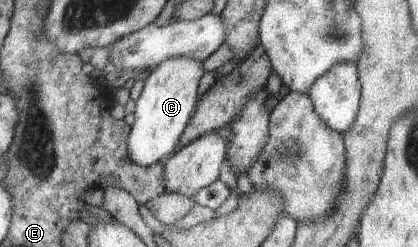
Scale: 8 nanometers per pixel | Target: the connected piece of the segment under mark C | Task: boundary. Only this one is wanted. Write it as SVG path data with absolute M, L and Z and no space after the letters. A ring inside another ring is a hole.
M189 56L169 58L151 70L141 98L136 102L135 120L127 139L129 156L133 162L149 167L163 163L167 160L167 156L170 157L177 151L181 137L197 110L200 99L199 80L203 74L205 74L203 62L193 60Z

